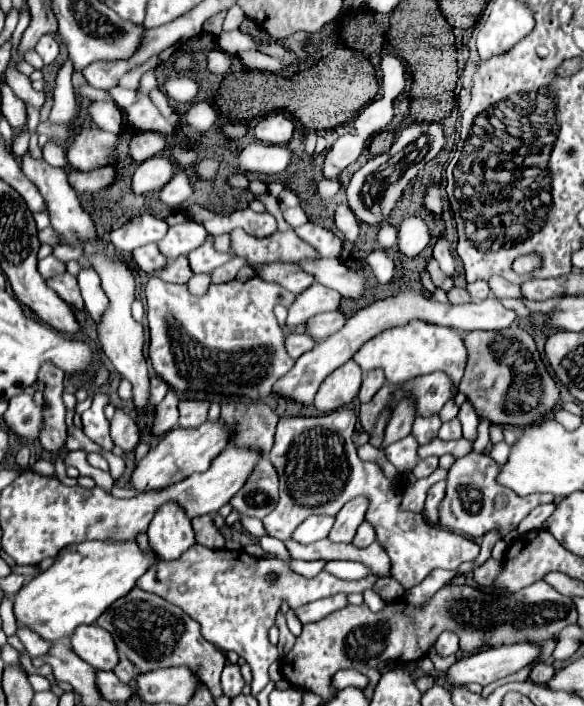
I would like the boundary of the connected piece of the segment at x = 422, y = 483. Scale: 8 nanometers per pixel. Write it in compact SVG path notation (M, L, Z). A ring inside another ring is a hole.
M437 469L435 473L431 473L431 477L419 479L413 487L407 487L407 489L403 491L403 499L401 499L401 507L403 507L403 511L421 513L421 509L423 509L423 501L425 501L425 495L427 495L427 489L429 489L433 483L445 479L445 475L447 475L447 471Z

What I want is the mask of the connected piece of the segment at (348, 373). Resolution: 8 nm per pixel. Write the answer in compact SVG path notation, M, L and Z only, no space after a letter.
M351 359L339 369L335 369L319 387L315 395L315 407L323 413L331 413L347 403L359 393L363 379L361 367Z

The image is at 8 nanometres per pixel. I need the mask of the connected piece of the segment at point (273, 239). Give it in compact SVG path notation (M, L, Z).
M243 229L231 231L233 241L233 253L239 257L247 257L249 263L271 263L271 261L283 261L293 263L301 261L305 257L317 257L315 249L301 241L291 229L289 231L277 231L275 235L255 239L253 235L247 235Z

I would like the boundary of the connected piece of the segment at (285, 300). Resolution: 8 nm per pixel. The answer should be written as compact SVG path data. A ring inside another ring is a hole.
M151 277L145 287L145 297L149 305L147 309L149 335L151 335L149 357L153 369L177 391L213 391L221 395L255 401L269 395L275 381L283 377L295 363L285 353L283 347L285 335L273 315L275 305L281 303L289 307L295 295L291 295L277 283L267 283L259 277L253 277L247 283L229 281L229 283L211 285L207 295L193 297L185 285L173 285L161 281L159 277Z

